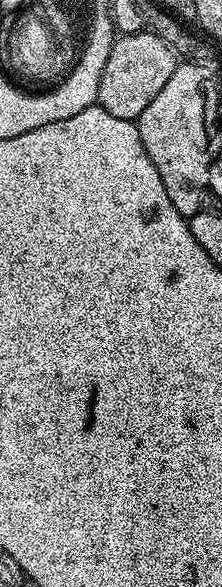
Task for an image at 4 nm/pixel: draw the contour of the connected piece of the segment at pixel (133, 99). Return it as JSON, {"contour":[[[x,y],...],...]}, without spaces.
{"contour":[[[149,33],[114,37],[111,56],[107,56],[107,64],[103,64],[96,105],[111,112],[111,116],[119,116],[119,120],[136,122],[143,108],[159,96],[163,84],[171,80],[171,72],[179,65],[179,58],[173,55],[172,48],[159,35]]]}

